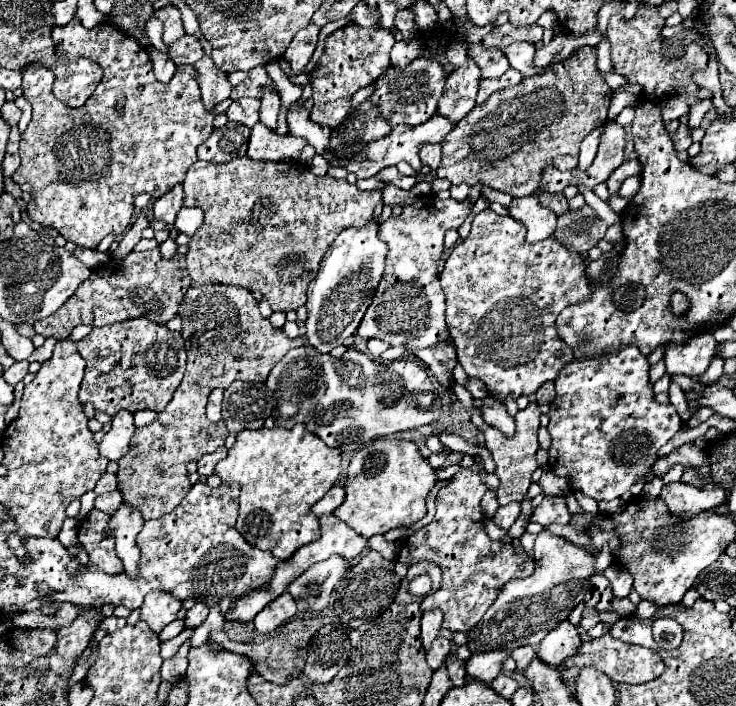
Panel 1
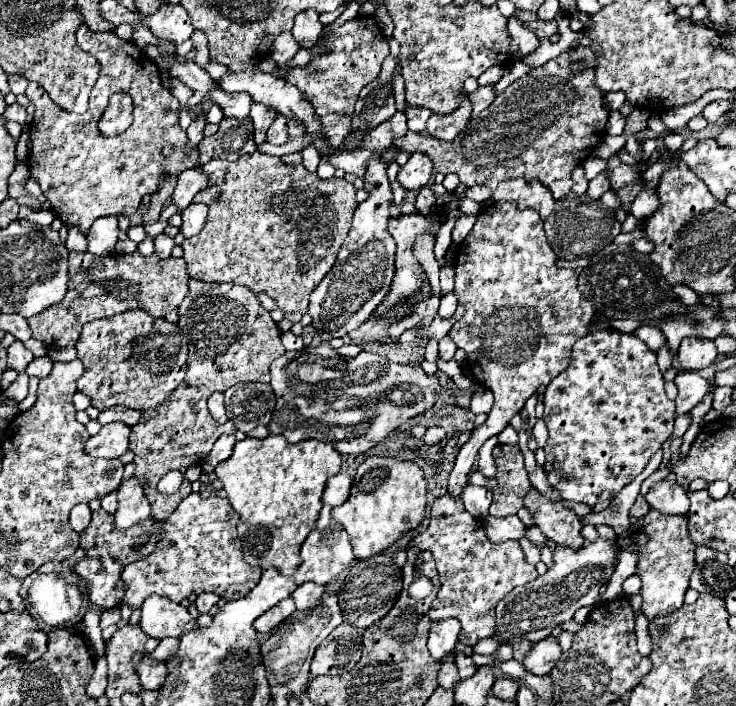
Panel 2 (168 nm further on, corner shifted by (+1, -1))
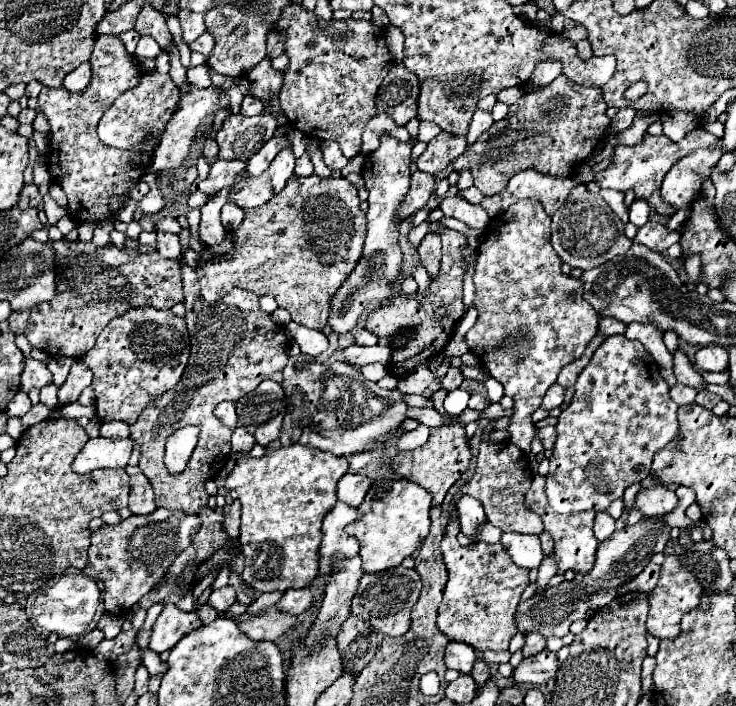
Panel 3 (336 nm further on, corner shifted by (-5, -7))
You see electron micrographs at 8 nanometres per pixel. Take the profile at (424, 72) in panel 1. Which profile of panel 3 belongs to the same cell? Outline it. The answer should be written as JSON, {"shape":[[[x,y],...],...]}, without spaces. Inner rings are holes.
{"shape":[[[420,122],[420,132],[418,132],[418,140],[422,142],[430,142],[436,134],[440,134],[440,126],[432,124],[432,122]]]}

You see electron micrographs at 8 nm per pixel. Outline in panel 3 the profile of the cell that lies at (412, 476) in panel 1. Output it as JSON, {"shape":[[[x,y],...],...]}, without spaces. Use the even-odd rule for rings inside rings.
{"shape":[[[386,480],[372,484],[360,506],[362,518],[346,526],[346,532],[356,536],[360,542],[362,570],[366,574],[396,568],[404,558],[418,550],[430,530],[430,502],[430,492],[408,480]]]}

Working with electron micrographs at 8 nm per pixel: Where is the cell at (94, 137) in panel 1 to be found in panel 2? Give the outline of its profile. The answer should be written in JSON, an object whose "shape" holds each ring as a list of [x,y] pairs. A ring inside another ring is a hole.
{"shape":[[[86,24],[78,28],[76,42],[102,66],[102,74],[90,94],[90,108],[82,116],[68,114],[50,100],[42,86],[30,82],[24,94],[36,106],[36,112],[28,130],[30,154],[26,164],[30,166],[30,180],[38,182],[56,218],[60,218],[66,228],[76,226],[82,234],[88,234],[100,216],[130,218],[138,210],[144,194],[154,194],[166,178],[196,168],[200,154],[198,146],[186,150],[188,138],[178,124],[180,104],[164,88],[158,66],[142,48],[118,38],[114,32],[92,32]],[[120,92],[132,96],[134,120],[126,132],[108,138],[98,132],[98,118],[108,98]],[[166,146],[172,148],[170,156],[162,154]]]}

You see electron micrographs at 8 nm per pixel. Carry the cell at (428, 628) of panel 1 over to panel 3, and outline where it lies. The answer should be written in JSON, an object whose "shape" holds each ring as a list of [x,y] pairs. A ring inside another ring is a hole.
{"shape":[[[452,642],[446,648],[444,654],[446,666],[452,670],[458,670],[460,674],[470,674],[474,662],[476,662],[476,650],[464,642]]]}

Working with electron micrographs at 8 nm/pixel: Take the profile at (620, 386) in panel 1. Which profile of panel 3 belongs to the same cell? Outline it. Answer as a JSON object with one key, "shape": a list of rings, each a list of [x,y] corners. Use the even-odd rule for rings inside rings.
{"shape":[[[624,334],[610,336],[594,352],[574,386],[572,404],[562,410],[546,496],[560,514],[606,510],[624,490],[650,474],[654,454],[678,432],[678,404],[668,394],[658,364],[646,348]]]}

